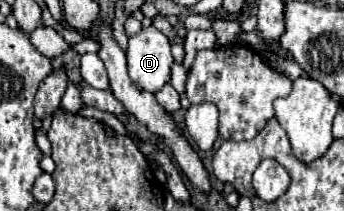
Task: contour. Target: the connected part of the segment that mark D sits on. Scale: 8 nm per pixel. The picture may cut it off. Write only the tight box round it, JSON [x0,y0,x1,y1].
[127,26,173,94]

